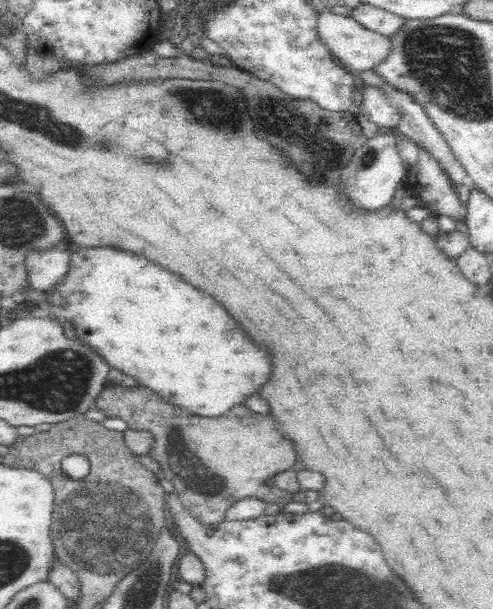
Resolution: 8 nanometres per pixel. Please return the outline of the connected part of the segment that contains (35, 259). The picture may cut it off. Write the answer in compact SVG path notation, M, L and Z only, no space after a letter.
M55 248L52 251L31 253L28 271L33 290L50 292L69 274L73 264L71 251Z

